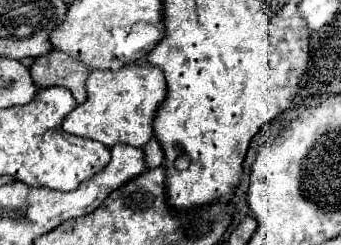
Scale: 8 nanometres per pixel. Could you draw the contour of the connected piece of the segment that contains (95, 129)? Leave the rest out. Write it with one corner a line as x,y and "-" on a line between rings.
129,64
117,72
91,70
87,78
87,100
63,120
63,130
73,136
97,140
109,148
115,144
143,148
153,138
153,118
165,100
165,92
165,76
151,64

